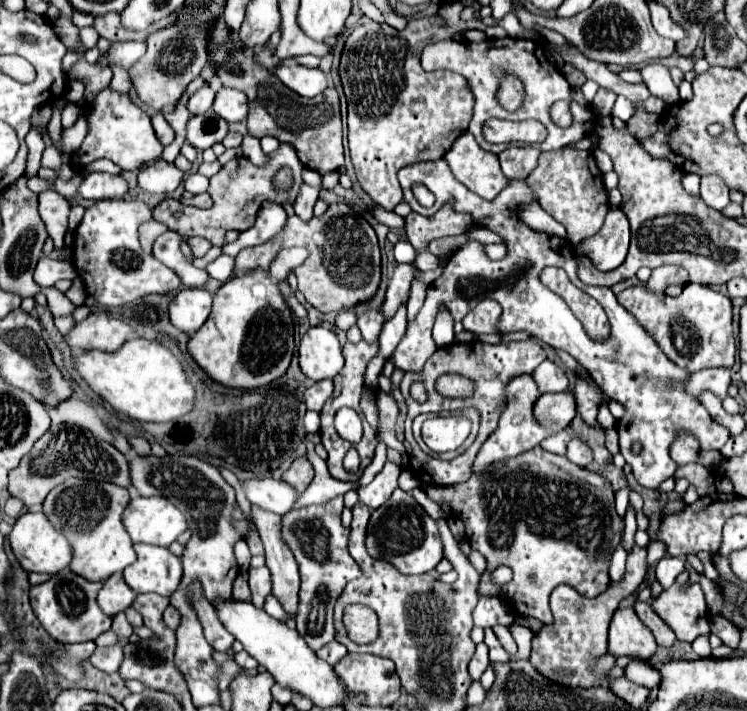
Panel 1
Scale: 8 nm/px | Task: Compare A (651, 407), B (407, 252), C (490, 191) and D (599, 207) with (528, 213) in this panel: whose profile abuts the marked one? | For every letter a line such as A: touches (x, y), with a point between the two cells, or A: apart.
A: touches (528, 225)
B: apart
C: apart
D: touches (553, 218)

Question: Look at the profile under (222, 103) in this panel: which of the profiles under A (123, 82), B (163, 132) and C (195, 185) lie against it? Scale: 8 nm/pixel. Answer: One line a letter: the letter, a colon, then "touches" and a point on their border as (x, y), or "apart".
A: apart
B: apart
C: apart

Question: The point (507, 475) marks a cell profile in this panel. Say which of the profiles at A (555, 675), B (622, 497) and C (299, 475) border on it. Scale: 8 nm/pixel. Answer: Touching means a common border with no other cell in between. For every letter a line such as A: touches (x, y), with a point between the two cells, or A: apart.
A: touches (576, 591)
B: touches (615, 506)
C: apart

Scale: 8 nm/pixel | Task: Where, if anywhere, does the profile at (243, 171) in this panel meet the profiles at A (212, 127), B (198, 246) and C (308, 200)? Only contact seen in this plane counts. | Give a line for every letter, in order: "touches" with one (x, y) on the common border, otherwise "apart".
A: apart
B: touches (203, 238)
C: touches (298, 193)

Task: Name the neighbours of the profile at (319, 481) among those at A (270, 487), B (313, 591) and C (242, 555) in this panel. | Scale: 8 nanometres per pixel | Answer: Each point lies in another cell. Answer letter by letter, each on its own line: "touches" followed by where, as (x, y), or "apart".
A: touches (296, 501)
B: touches (318, 504)
C: apart

